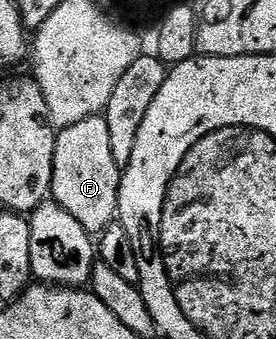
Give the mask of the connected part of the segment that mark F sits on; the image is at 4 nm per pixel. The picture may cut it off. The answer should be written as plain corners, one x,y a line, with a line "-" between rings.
103,115
82,118
82,122
74,122
74,126
57,131
50,196
62,206
62,210
74,214
88,233
105,232
117,219
121,175
118,162
114,162
110,130

